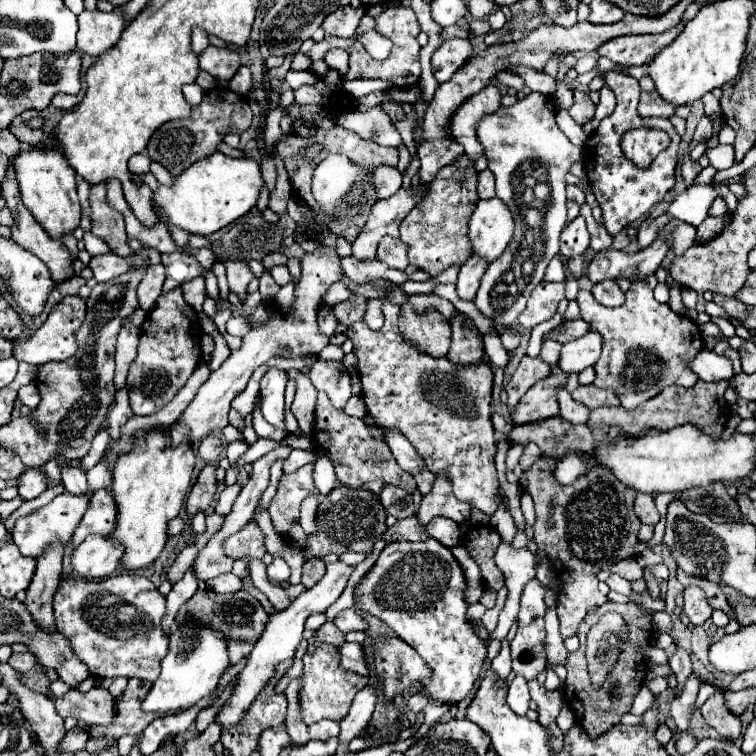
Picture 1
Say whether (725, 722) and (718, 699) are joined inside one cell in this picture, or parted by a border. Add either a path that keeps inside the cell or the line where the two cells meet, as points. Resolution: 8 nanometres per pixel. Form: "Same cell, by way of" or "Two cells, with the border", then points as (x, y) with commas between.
Same cell, by way of (719, 713)

